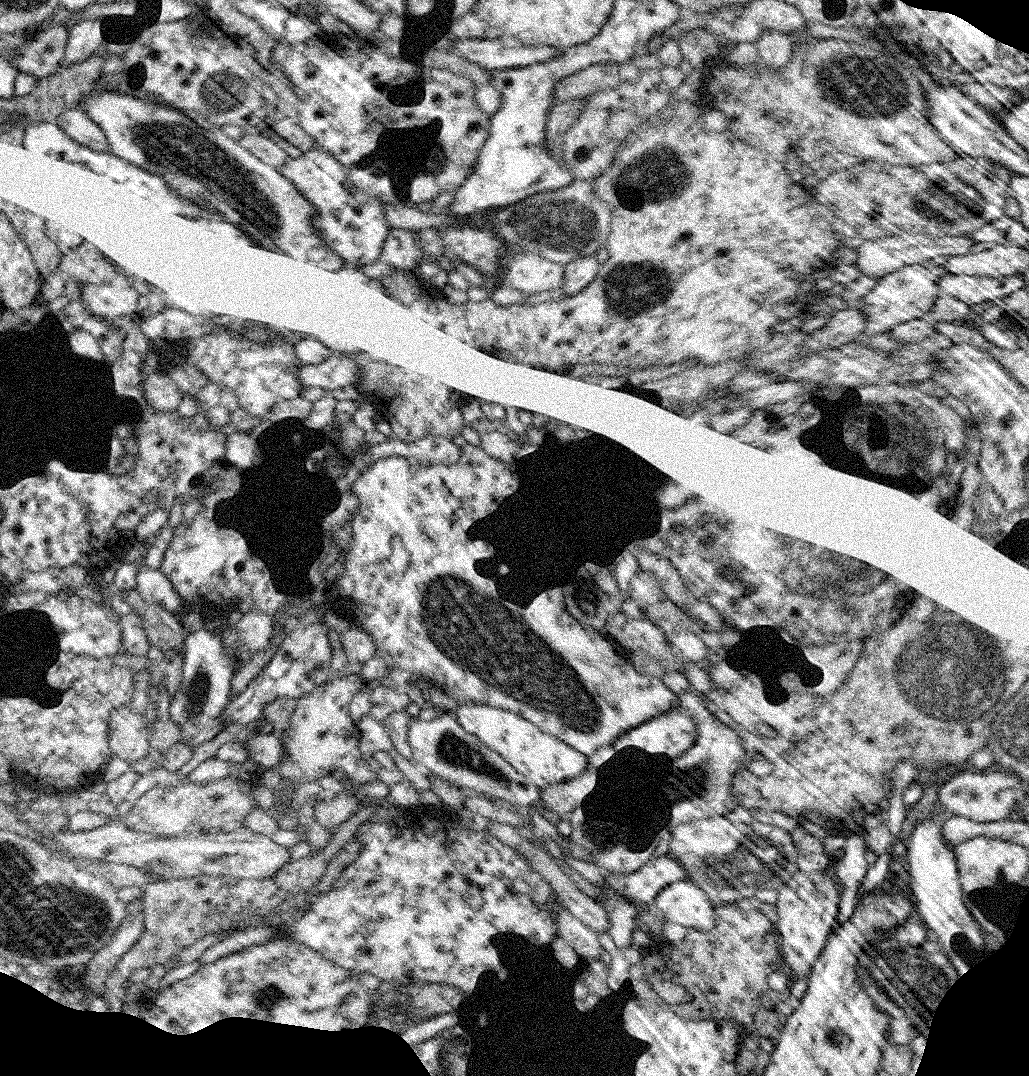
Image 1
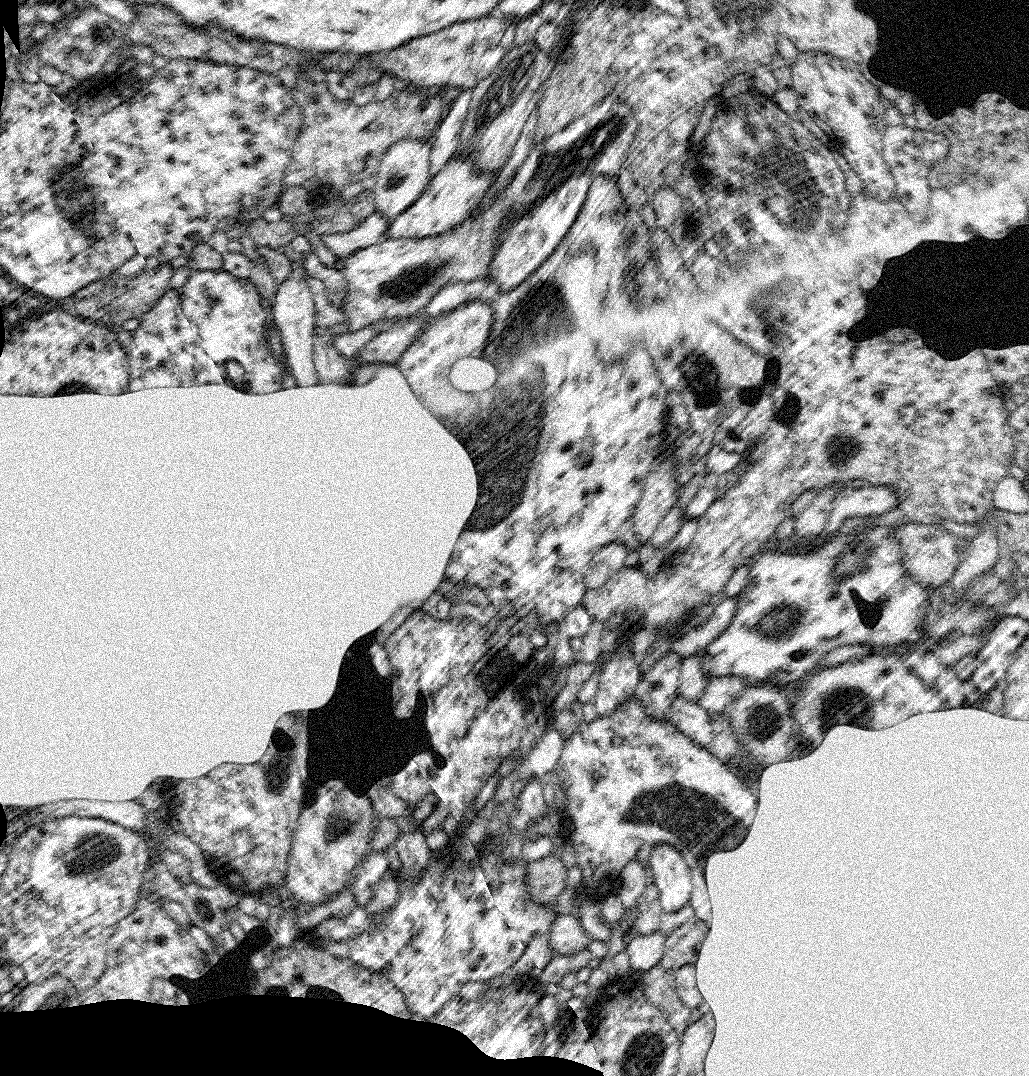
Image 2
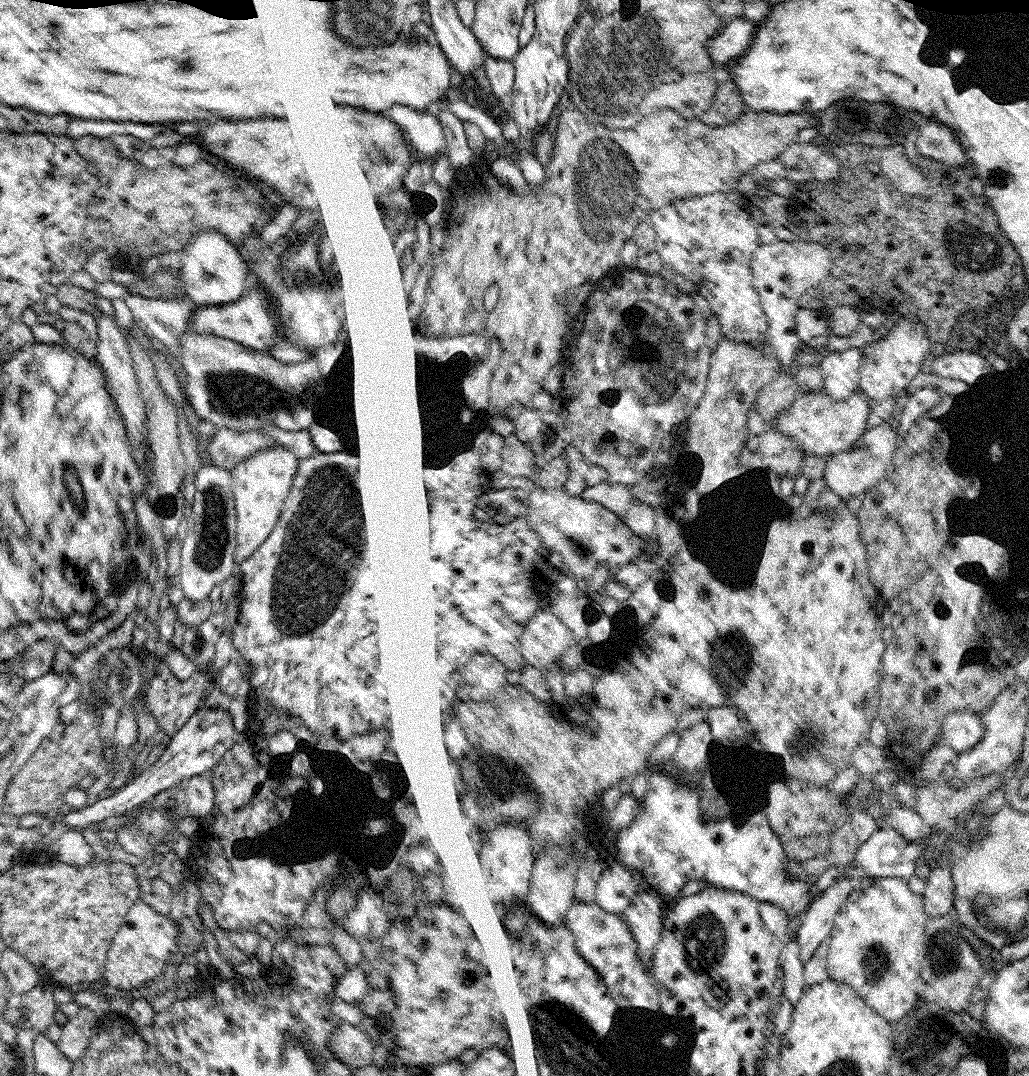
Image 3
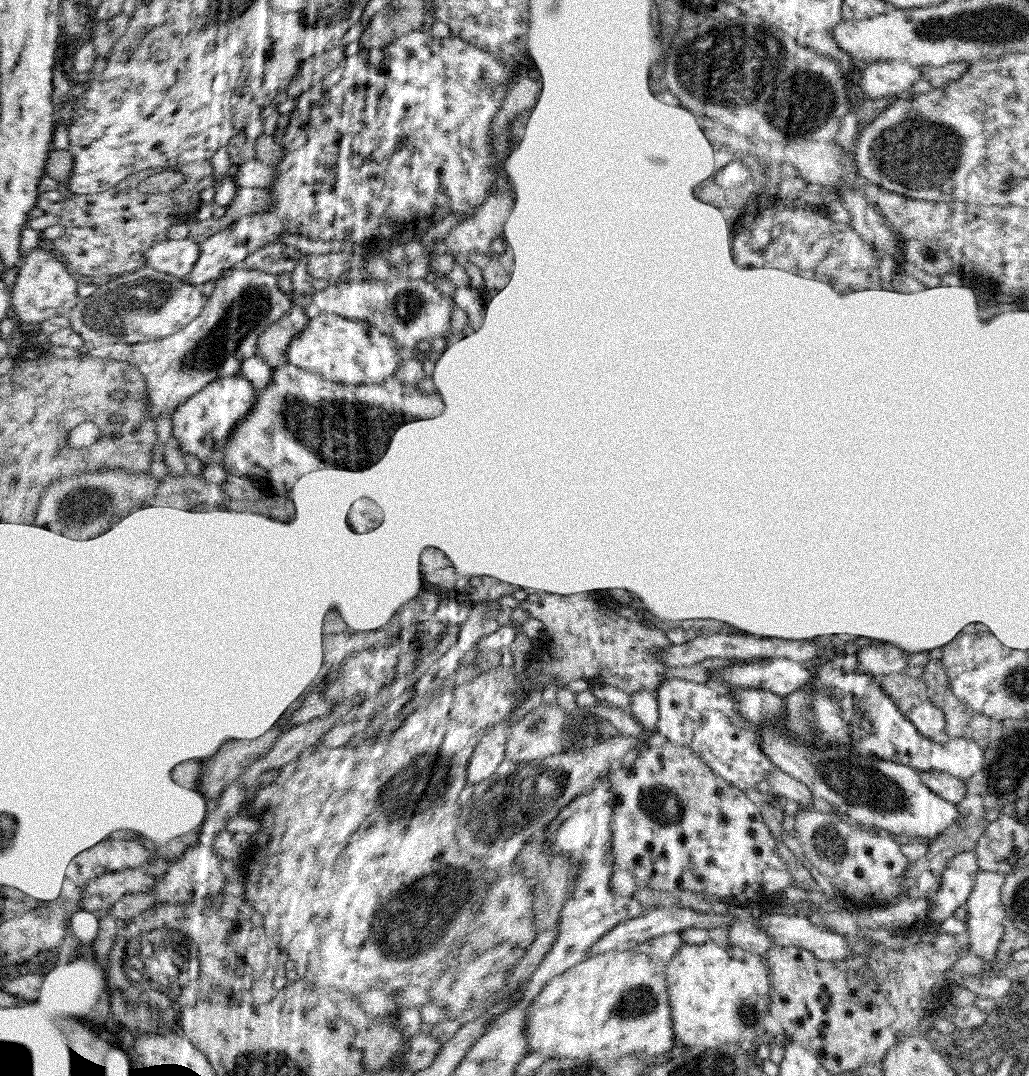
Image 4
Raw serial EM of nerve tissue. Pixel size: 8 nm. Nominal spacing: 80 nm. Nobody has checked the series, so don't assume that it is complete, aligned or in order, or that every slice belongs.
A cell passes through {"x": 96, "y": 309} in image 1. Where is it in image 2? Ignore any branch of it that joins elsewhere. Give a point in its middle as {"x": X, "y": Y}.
{"x": 650, "y": 909}

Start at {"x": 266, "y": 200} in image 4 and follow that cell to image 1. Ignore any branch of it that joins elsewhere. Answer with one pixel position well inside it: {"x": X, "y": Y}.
{"x": 591, "y": 915}

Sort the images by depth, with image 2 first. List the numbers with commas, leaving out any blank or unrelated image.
2, 3, 1, 4

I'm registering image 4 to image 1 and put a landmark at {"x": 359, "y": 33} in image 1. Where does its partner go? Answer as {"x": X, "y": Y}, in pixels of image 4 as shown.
{"x": 742, "y": 913}

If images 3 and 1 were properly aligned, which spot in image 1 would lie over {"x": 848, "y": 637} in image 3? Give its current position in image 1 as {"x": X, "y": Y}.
{"x": 758, "y": 197}

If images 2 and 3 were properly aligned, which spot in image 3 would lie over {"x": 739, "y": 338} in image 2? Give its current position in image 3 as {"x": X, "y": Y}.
{"x": 623, "y": 513}

